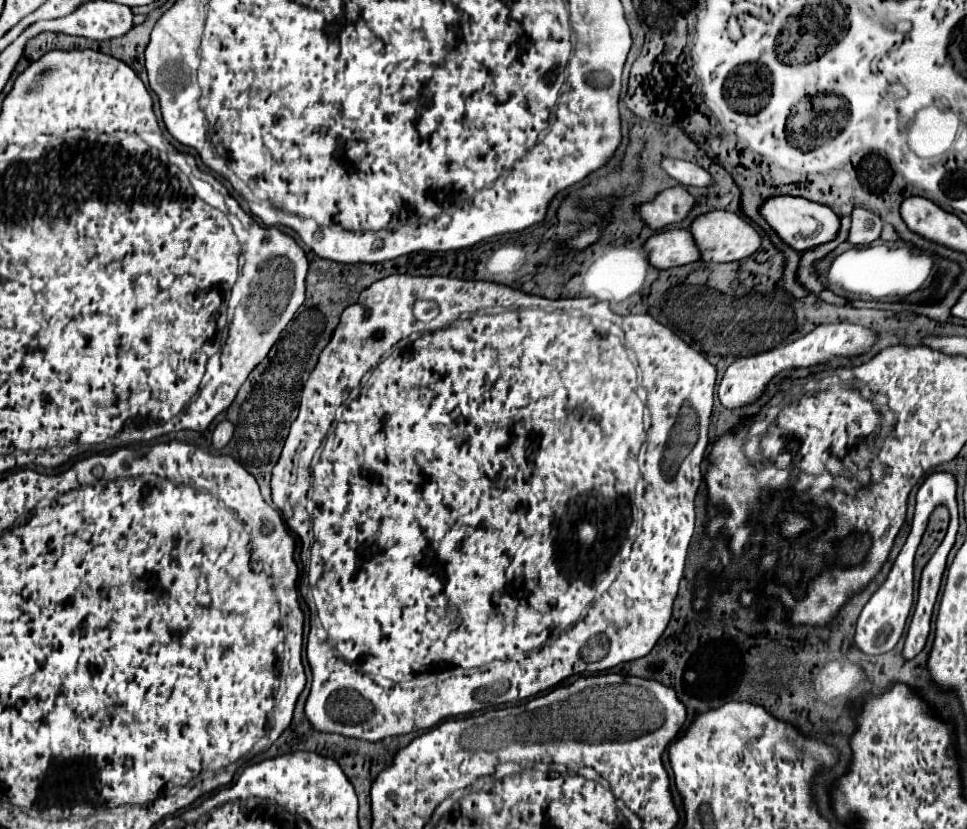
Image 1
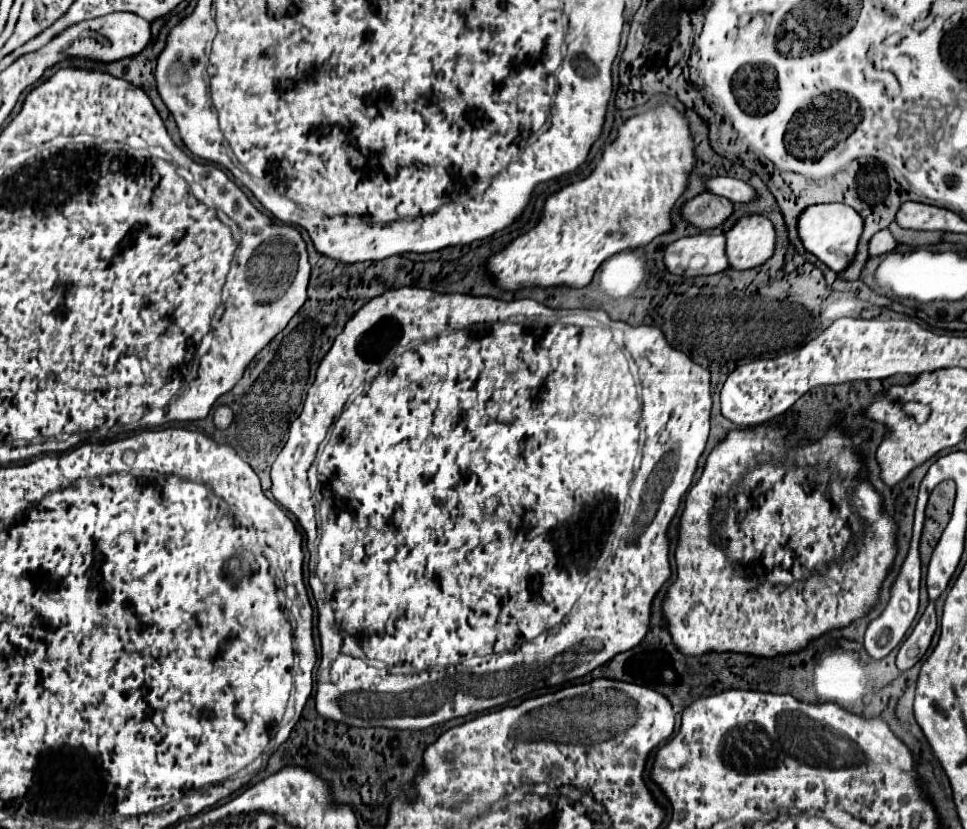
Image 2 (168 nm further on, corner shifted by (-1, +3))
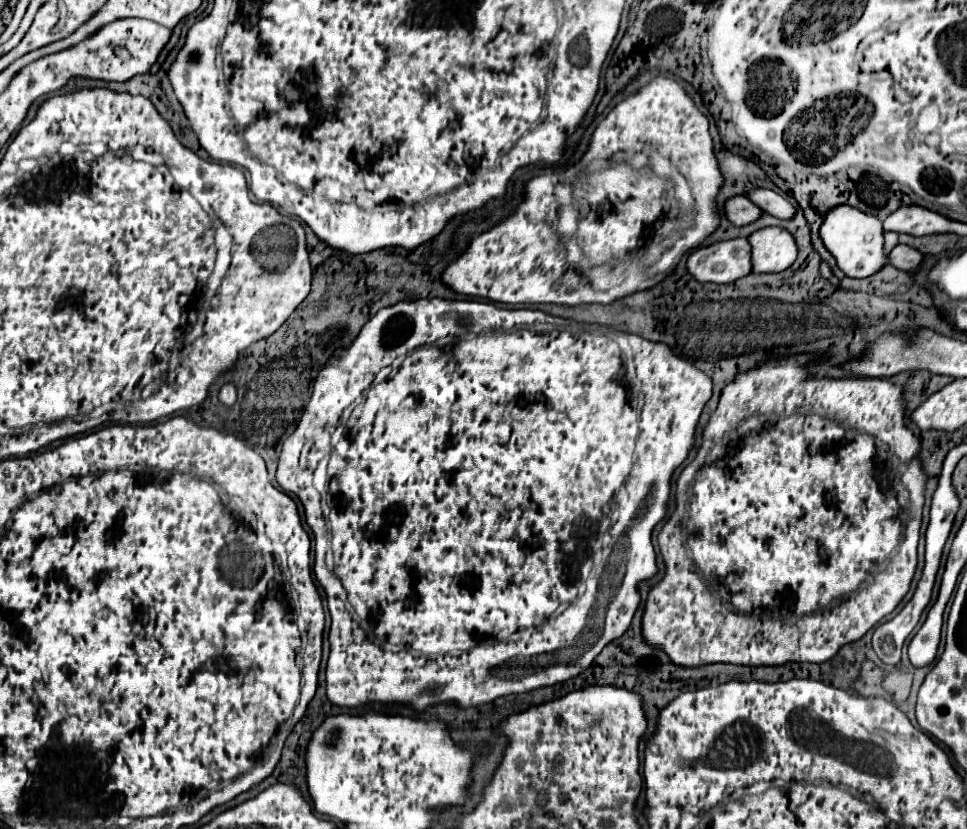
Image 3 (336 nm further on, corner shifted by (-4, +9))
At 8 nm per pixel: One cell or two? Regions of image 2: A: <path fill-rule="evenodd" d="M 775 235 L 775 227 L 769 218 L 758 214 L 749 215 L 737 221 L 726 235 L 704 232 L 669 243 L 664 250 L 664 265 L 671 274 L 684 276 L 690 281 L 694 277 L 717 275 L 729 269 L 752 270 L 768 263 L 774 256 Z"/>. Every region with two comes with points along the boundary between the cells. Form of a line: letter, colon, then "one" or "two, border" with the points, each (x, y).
A: two, border (726, 235), (725, 252), (732, 268)

